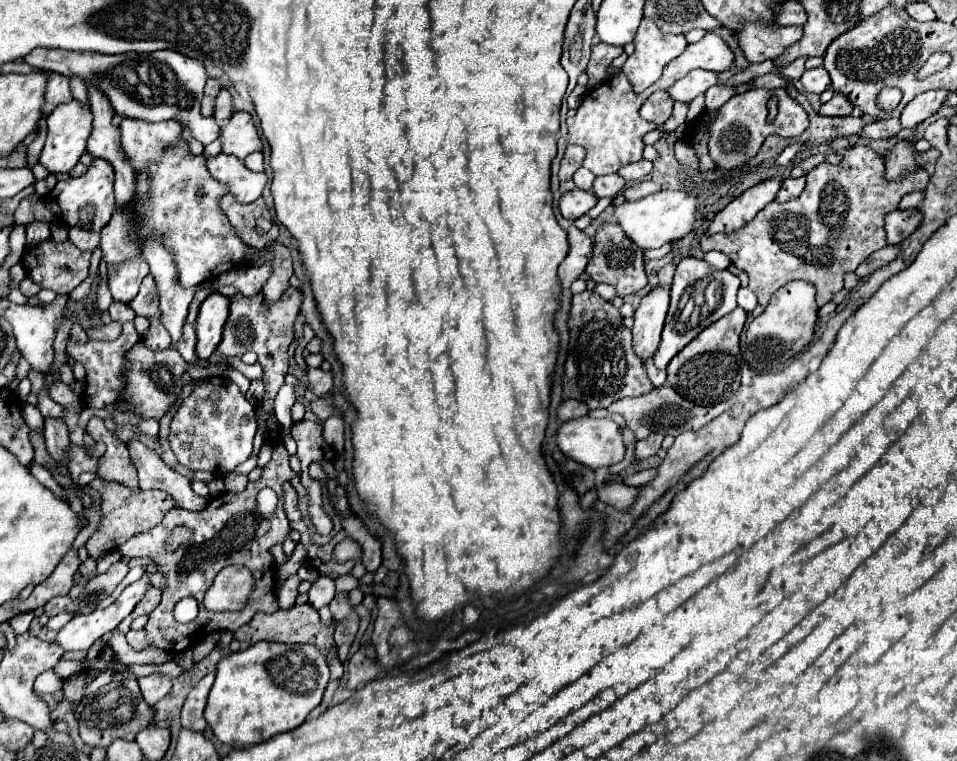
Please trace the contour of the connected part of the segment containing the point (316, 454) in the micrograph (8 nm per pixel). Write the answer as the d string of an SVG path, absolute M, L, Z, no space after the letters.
M301 420L293 426L293 440L297 442L297 456L301 468L307 470L311 462L323 462L323 426L311 420Z

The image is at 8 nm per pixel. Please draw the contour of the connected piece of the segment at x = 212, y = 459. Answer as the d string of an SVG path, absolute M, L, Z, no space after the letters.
M215 376L205 380L205 384L199 384L197 390L193 390L193 394L183 400L171 422L169 444L179 464L187 466L189 470L225 476L251 456L255 432L255 406L229 378Z

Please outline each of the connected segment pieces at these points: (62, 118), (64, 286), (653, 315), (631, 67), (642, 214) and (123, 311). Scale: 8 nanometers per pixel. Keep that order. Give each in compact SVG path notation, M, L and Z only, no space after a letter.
M71 100L67 104L59 104L49 116L47 116L47 140L43 146L43 152L39 156L39 162L51 172L71 172L71 168L79 162L79 158L87 152L87 140L91 136L93 128L93 116L87 104L79 100Z
M49 238L43 244L35 244L29 246L23 254L23 268L27 270L27 276L37 282L41 288L49 288L55 294L69 294L73 288L77 288L83 280L89 278L89 260L91 260L91 252L89 250L79 250L77 246L73 246L69 240L65 242L55 242L53 238Z
M655 288L649 292L639 308L635 310L635 324L633 324L633 350L641 360L649 360L655 356L661 330L665 322L665 314L669 308L669 288Z
M649 18L641 20L633 44L635 52L627 58L621 72L629 78L635 92L643 92L657 82L663 68L687 48L683 34L663 34Z
M661 190L647 198L641 198L637 202L625 202L623 206L615 208L619 226L643 250L671 244L671 242L687 236L689 232L693 232L695 214L697 214L697 198L683 190Z
M113 302L109 306L109 316L111 320L119 322L123 326L123 332L117 340L87 340L87 342L79 342L79 340L73 340L69 338L67 342L67 354L71 358L75 358L77 362L81 362L87 370L87 386L85 386L85 394L83 394L83 402L85 406L89 408L103 408L105 404L111 404L115 400L119 400L119 394L123 390L123 380L121 380L121 374L123 374L123 362L125 362L125 352L137 342L141 340L137 330L133 328L133 318L135 318L135 312L131 310L129 304L125 302Z

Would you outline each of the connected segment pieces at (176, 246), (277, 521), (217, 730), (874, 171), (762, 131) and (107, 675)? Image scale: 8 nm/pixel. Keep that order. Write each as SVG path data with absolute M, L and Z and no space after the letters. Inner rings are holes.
M123 118L121 122L121 142L125 156L131 160L133 168L137 174L137 200L131 204L127 210L115 210L111 222L101 230L101 250L103 258L107 264L119 264L123 260L129 260L133 256L139 256L139 248L143 240L147 238L149 232L157 232L169 250L175 252L179 276L183 286L195 286L199 282L205 282L209 278L217 278L221 272L227 272L231 268L217 268L221 264L263 264L263 262L273 262L273 274L263 286L263 300L265 304L275 304L283 294L285 288L289 288L289 278L293 276L293 260L289 254L287 246L279 246L277 242L271 246L271 252L263 256L261 260L255 260L249 256L249 246L233 232L233 226L227 222L227 216L221 212L219 198L225 196L229 190L223 184L217 184L217 180L211 180L207 168L205 168L205 158L203 156L193 156L187 148L187 144L181 140L181 124L177 120L163 120L163 122L145 122L145 120L133 120L133 118ZM197 190L203 190L203 198L197 196Z
M275 442L273 458L263 468L263 476L257 482L249 482L243 492L239 492L239 494L223 492L223 494L211 498L209 506L205 510L201 510L201 512L187 512L187 510L175 508L163 518L161 524L157 524L149 532L143 532L143 534L137 534L137 536L129 538L125 542L125 546L119 548L121 556L127 556L127 558L131 558L131 554L145 554L147 558L153 558L159 564L159 572L163 572L163 576L167 580L161 604L149 614L149 622L145 626L147 640L149 640L151 646L167 650L167 652L171 652L171 650L173 652L183 652L183 650L187 650L187 636L193 642L197 642L201 638L201 634L205 636L205 634L211 634L211 632L217 632L217 630L235 632L237 628L247 624L257 610L271 614L271 612L275 612L279 608L277 606L277 596L275 596L277 566L275 566L275 560L271 556L271 548L275 544L283 544L285 534L289 530L289 520L287 520L287 516L283 512L283 500L281 500L281 506L277 508L275 516L269 522L257 518L255 520L255 530L253 530L253 494L257 494L261 488L267 488L267 486L273 488L277 494L283 494L283 484L291 482L293 476L295 474L289 468L289 456L287 456L285 446L281 442ZM177 526L191 528L193 538L187 544L183 544L183 546L179 546L177 550L171 552L171 550L165 548L165 544L167 544L167 538L171 536L173 528L177 528ZM219 564L243 564L255 576L257 584L255 584L255 590L253 590L253 594L249 598L249 604L239 612L215 614L215 612L209 612L203 606L203 596L211 588L213 578L219 572ZM185 596L193 596L199 602L199 614L197 614L197 618L193 622L181 624L181 622L177 622L173 618L173 608Z
M257 642L247 650L227 654L219 660L217 678L205 708L205 720L213 734L225 744L261 744L275 734L301 726L307 714L321 704L329 678L329 664L317 646Z
M851 146L843 160L833 166L833 164L819 164L811 172L807 172L807 186L801 192L801 196L795 202L771 202L767 204L755 220L751 220L747 226L741 230L735 230L731 234L715 234L715 236L703 236L701 238L701 250L711 252L719 250L729 256L729 260L747 272L749 276L749 288L759 298L759 304L767 306L771 296L787 282L791 280L805 280L817 288L817 304L823 306L831 302L833 294L843 288L843 274L845 272L855 272L855 268L875 250L887 246L885 242L885 230L883 230L883 216L889 214L899 206L899 200L913 192L913 190L923 190L929 174L925 170L919 170L915 174L907 174L903 182L887 182L883 178L883 158L873 152L867 146Z
M751 88L745 92L745 96L735 96L719 108L719 114L711 126L711 138L709 138L709 156L715 160L719 170L743 168L745 162L759 152L763 140L771 134L785 136L785 138L803 134L803 130L807 128L807 118L801 120L799 118L801 114L797 114L797 120L795 120L795 100L789 100L789 120L775 120L771 124L765 120L767 118L767 100L771 96L779 96L779 92Z
M105 671L101 673L95 680L85 689L85 696L89 694L95 694L97 690L106 684L110 683L115 676L115 673L110 671Z

